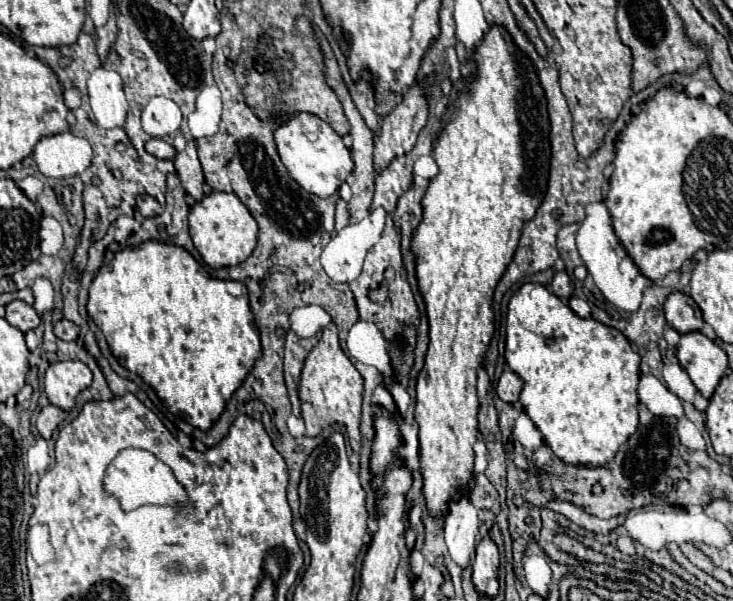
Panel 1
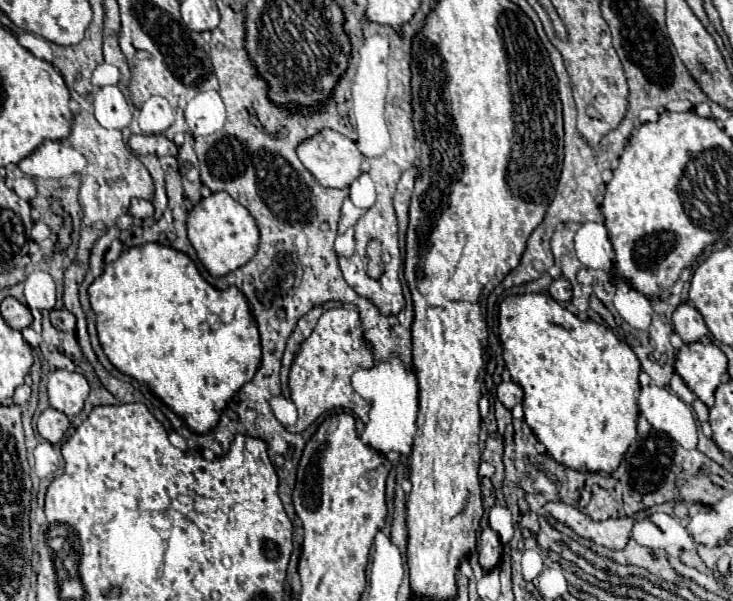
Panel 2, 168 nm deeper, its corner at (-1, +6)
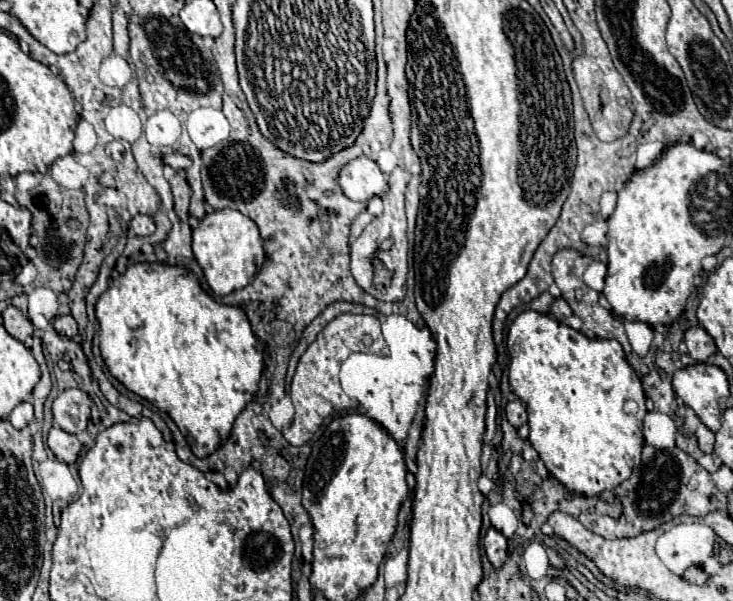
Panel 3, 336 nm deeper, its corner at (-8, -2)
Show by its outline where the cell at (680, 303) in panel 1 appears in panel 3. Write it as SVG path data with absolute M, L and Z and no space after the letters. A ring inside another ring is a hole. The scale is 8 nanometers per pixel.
M689 327L683 335L683 341L685 341L685 347L687 347L687 353L695 359L695 361L707 361L707 357L711 353L717 353L715 349L715 341L711 341L711 335L701 327Z

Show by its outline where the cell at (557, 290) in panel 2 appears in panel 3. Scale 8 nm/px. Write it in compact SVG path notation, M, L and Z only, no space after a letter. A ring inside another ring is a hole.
M559 297L559 299L553 301L551 313L553 313L553 317L559 319L559 321L565 321L565 319L569 319L569 317L573 315L573 313L571 313L571 307L567 305L567 301L563 301L563 297Z

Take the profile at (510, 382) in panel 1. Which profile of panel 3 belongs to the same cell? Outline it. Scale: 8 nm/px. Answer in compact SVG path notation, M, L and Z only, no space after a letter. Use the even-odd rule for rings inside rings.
M513 399L507 403L505 407L505 413L507 413L507 419L513 427L521 427L523 423L527 423L527 411L525 411L525 405L519 401L519 399Z

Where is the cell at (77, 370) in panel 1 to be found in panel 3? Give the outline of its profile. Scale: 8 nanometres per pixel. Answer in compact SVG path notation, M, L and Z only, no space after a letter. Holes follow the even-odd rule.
M65 389L53 401L55 423L67 433L81 433L87 429L93 401L81 389Z

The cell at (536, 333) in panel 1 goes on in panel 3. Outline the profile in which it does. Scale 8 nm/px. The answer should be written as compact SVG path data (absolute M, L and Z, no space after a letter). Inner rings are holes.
M527 309L523 313L519 313L515 317L515 321L509 327L509 335L507 335L507 349L511 355L511 363L509 363L509 383L513 393L527 403L527 413L529 413L529 443L535 447L535 451L539 453L539 457L543 459L547 471L559 479L567 489L581 493L581 495L597 495L605 489L615 489L621 481L629 479L629 475L633 473L633 467L639 465L641 461L641 449L643 449L643 417L647 413L645 409L645 391L641 385L641 379L637 377L637 373L631 369L631 365L627 365L627 359L623 357L623 347L617 341L599 341L599 339L589 339L585 337L581 331L571 329L569 325L545 315L545 313L537 313L533 309Z

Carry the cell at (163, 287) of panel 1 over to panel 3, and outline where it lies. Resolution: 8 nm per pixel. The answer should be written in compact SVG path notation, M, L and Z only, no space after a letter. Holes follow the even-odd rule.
M135 263L131 265L123 275L119 275L119 281L115 279L109 289L99 297L97 305L95 305L95 313L101 325L101 355L103 361L109 369L109 373L113 377L117 377L129 391L133 391L135 395L151 401L153 405L157 405L161 411L165 411L179 427L179 431L185 435L187 443L191 445L191 451L197 457L207 457L211 455L219 445L223 445L229 439L231 427L235 417L245 409L247 403L251 403L255 399L257 393L257 385L261 379L261 371L263 371L263 345L259 343L259 339L255 337L247 315L243 313L243 309L239 309L239 305L219 305L215 303L199 285L199 279L195 277L195 273L191 269L185 267L175 267L175 265L167 265L167 263Z

